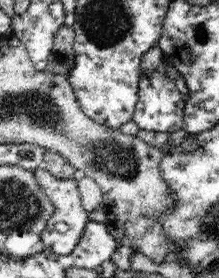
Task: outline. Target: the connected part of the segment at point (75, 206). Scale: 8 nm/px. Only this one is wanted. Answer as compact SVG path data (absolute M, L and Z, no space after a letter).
M38 169L33 173L36 183L42 187L44 195L48 196L55 208L53 215L48 219L46 228L41 234L45 250L57 255L68 256L76 248L76 244L80 242L86 225L90 221L88 212L82 207L78 177L72 178L72 180L58 180L47 169Z

